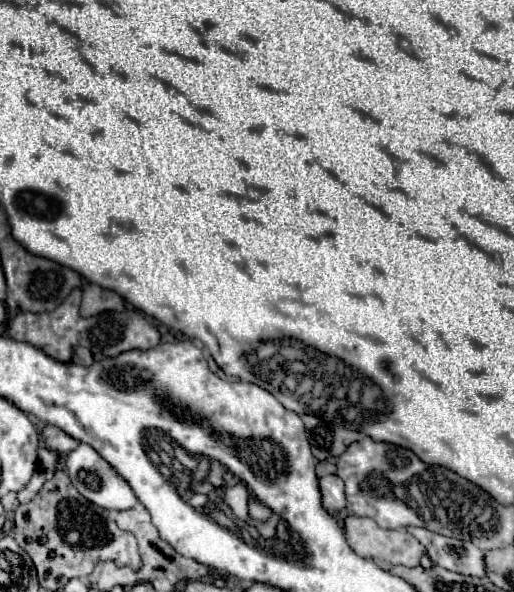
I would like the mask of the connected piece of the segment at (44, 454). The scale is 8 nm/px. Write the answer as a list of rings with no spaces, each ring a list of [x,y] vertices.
[[[41,444],[41,446],[37,448],[37,456],[39,456],[41,468],[55,468],[57,458],[55,458],[55,454],[53,454],[45,444]]]

